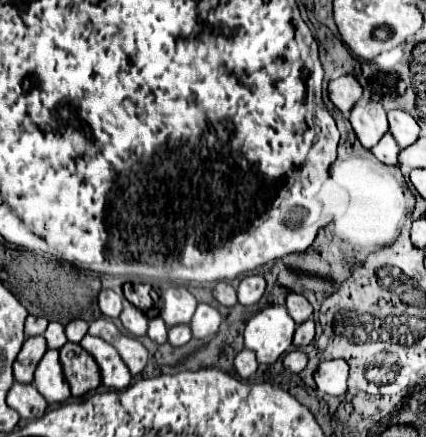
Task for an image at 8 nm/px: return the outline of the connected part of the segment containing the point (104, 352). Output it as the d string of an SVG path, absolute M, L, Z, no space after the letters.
M87 334L79 344L97 360L101 368L101 380L107 388L123 390L131 384L131 372L127 370L127 366L123 366L117 350L113 350L111 344L91 334Z

